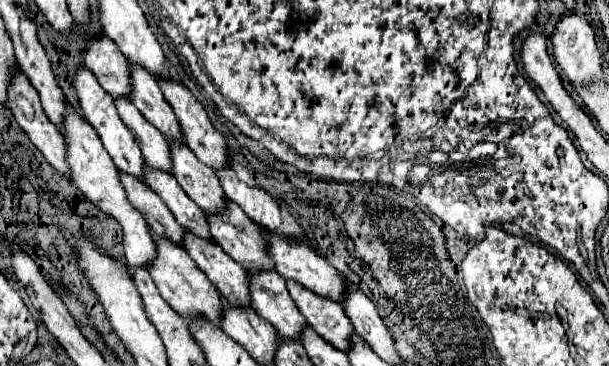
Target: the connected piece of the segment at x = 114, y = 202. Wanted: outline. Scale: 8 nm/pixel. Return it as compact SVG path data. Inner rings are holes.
M68 105L68 115L66 115L64 139L66 139L66 149L68 149L66 159L72 169L74 185L82 191L82 195L86 195L86 199L96 203L98 209L102 209L106 215L114 217L122 225L124 253L126 253L128 265L130 267L150 267L152 259L156 259L156 243L152 239L150 225L138 213L138 209L134 209L130 205L126 191L122 187L122 181L120 181L120 171L114 167L114 161L110 159L108 151L102 147L102 141L98 139L96 131L90 127L90 123L86 123L82 117L78 117L70 105Z

